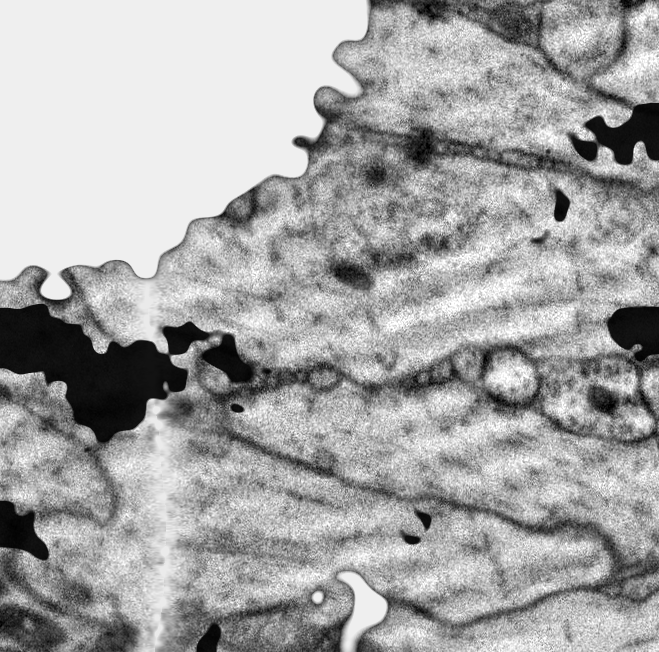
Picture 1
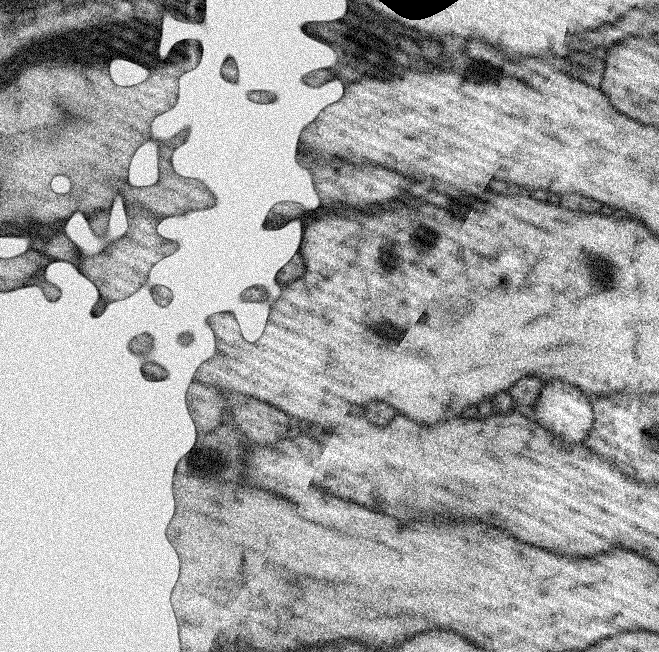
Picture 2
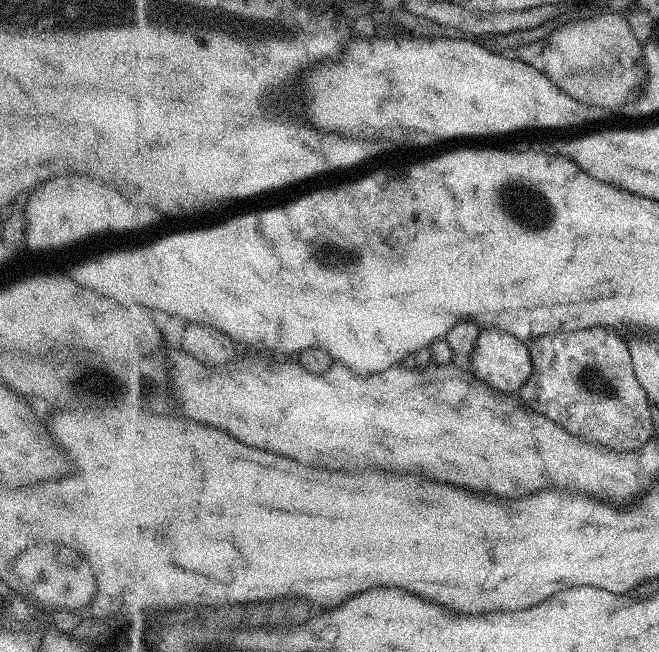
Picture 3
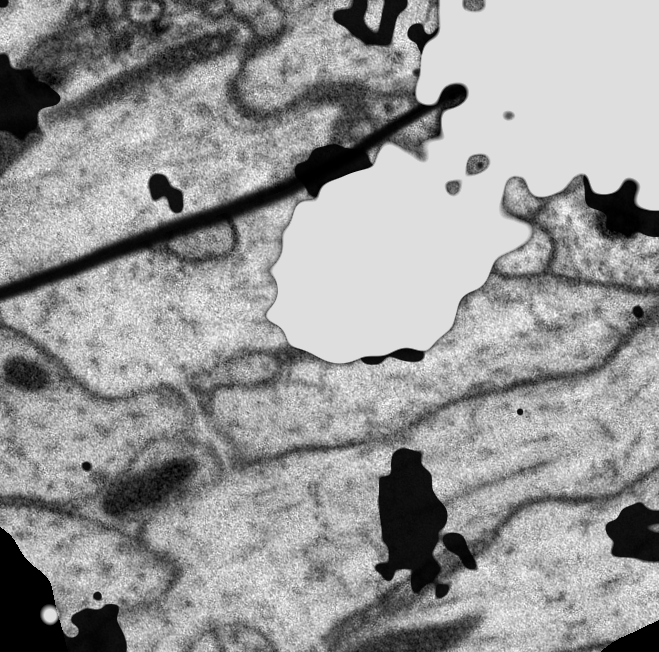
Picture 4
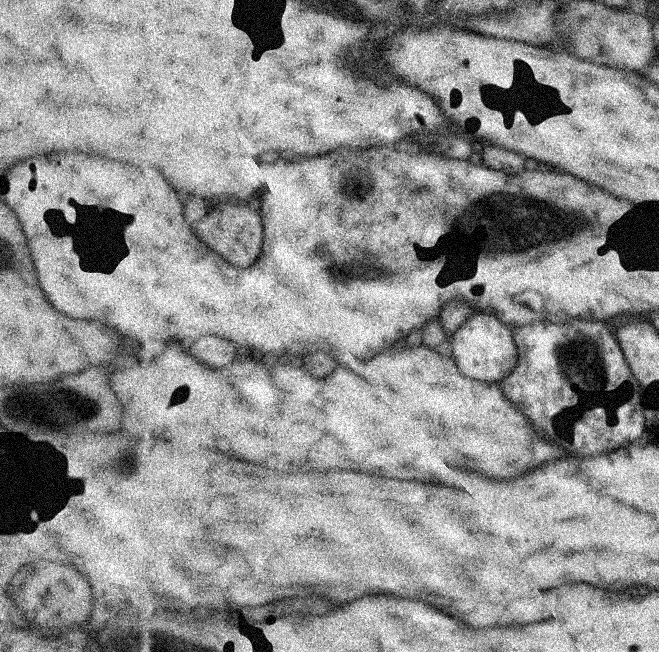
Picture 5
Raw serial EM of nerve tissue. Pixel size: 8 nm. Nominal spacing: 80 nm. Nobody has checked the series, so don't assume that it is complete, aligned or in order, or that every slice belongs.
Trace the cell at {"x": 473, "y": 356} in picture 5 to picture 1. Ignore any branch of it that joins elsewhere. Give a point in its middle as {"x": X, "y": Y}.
{"x": 508, "y": 375}

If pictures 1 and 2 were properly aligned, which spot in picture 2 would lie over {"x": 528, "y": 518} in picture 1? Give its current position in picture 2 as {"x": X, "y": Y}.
{"x": 582, "y": 562}

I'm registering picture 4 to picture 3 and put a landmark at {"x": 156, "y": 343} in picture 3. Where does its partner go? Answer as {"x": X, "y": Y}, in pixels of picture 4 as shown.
{"x": 218, "y": 403}

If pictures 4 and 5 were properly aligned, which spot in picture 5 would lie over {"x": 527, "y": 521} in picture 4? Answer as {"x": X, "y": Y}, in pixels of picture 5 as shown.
{"x": 386, "y": 615}

